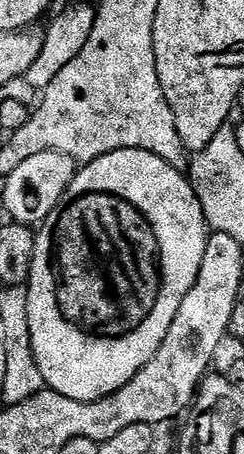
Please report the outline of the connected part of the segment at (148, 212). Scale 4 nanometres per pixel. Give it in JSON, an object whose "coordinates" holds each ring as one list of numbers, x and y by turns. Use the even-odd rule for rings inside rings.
{"coordinates":[[118,150,86,163,76,173,65,196,61,196,57,208,49,212,35,235,33,268,26,287,29,300,29,336,33,340,33,356,37,360,37,368,41,368,44,387,61,396,69,396,69,400,96,402,129,384,129,380,133,380,133,376,137,376,137,372,141,372,141,368,145,368,145,364,155,358,165,336,169,336,169,328,177,316,177,308,181,308,181,300,189,296,189,288,193,288,197,272,201,272,201,260,205,260,208,237,209,227,205,212,201,208,201,200,197,200,197,192,191,187,190,177,161,160,161,156,144,150]]}

